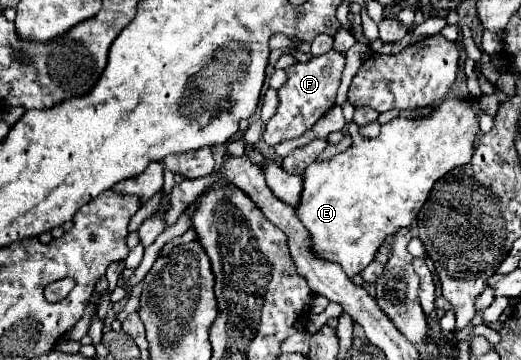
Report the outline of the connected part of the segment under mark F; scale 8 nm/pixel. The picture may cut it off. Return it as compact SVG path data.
M331 49L319 57L313 57L307 63L295 63L287 69L289 81L279 89L279 107L277 113L267 121L263 131L263 141L267 145L277 145L285 139L295 139L303 135L307 129L311 129L333 105L335 105L335 93L341 81L341 73L345 67L345 57Z

